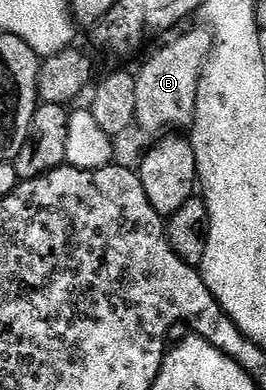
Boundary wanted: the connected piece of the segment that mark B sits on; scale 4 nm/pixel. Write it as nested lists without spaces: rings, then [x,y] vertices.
[[[210,27],[191,28],[184,36],[176,38],[172,44],[155,52],[137,72],[137,110],[135,124],[148,138],[166,133],[170,124],[183,124],[194,121],[197,86],[203,76],[203,67],[207,64],[207,55],[211,53],[213,33]]]

